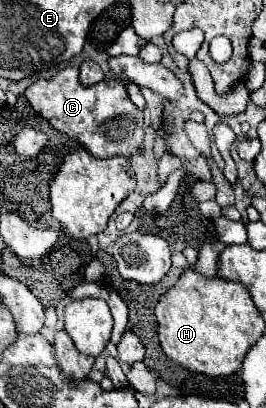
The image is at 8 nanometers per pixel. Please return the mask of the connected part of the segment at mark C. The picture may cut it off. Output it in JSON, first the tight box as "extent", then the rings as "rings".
{"extent":[26,66,144,158],"rings":[[[68,66],[48,80],[36,80],[30,84],[26,88],[26,98],[56,130],[76,138],[78,144],[86,146],[96,158],[132,156],[140,150],[144,140],[142,110],[132,104],[126,84],[120,80],[106,78],[94,86],[84,86],[78,82],[78,66]]]}

